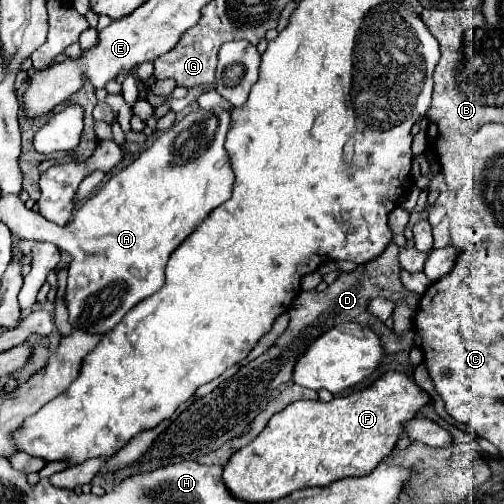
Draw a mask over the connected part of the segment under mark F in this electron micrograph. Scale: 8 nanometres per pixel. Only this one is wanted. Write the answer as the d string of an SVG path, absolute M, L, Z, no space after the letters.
M394 371L382 375L382 377L380 377L378 381L374 381L370 387L360 389L360 391L354 391L354 393L350 393L350 395L346 395L346 397L332 399L330 403L322 403L322 401L296 401L296 403L288 405L286 409L282 409L280 413L276 413L276 415L268 421L266 429L264 429L250 445L238 449L238 451L230 457L230 461L224 465L224 485L226 485L226 489L228 489L236 499L242 499L242 501L246 501L246 503L274 503L274 501L290 495L292 491L310 489L310 487L328 487L328 485L332 485L334 481L340 481L340 479L346 479L346 477L362 477L362 475L368 475L368 473L372 473L372 471L376 469L376 465L394 449L398 437L402 435L402 423L408 421L408 419L412 419L412 417L418 413L418 409L420 409L424 403L428 403L428 401L430 401L428 393L422 391L408 375L404 375L404 373L394 373Z

